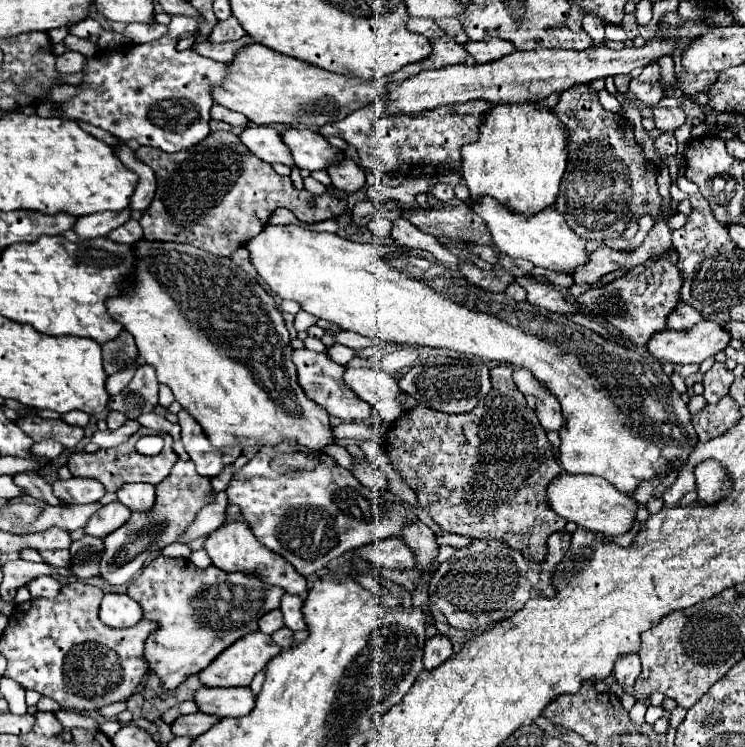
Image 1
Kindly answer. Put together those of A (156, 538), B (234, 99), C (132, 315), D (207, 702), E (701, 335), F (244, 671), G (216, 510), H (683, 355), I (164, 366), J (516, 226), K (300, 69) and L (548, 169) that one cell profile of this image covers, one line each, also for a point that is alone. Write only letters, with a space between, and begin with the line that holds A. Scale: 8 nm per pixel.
A
B K
C I
D
E H
F
G
J
L

